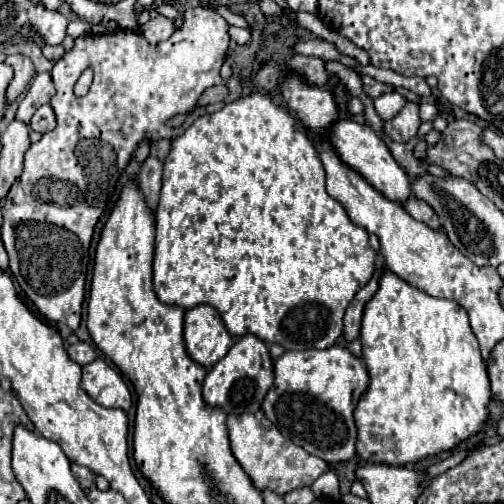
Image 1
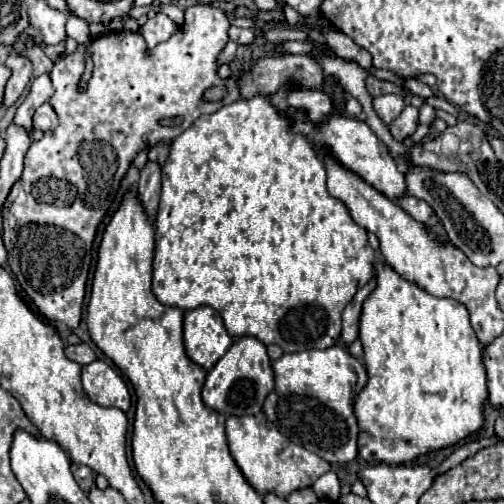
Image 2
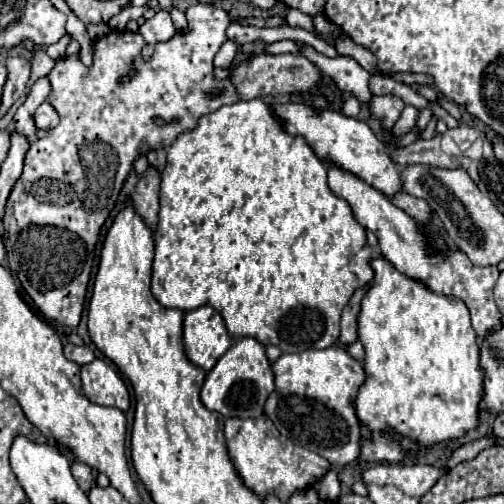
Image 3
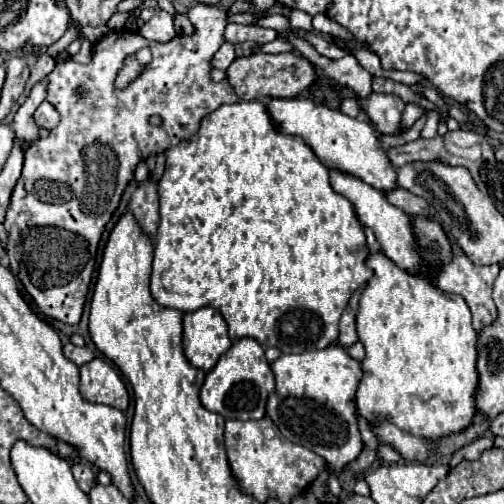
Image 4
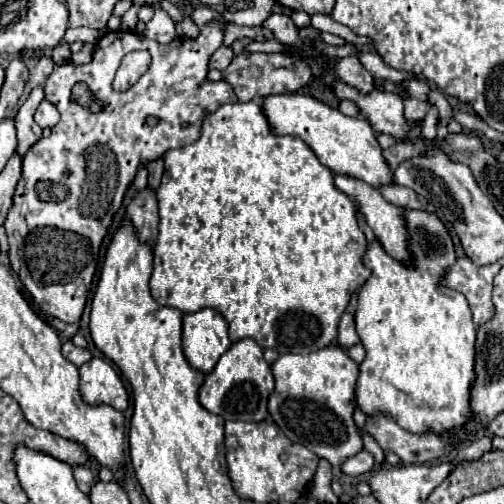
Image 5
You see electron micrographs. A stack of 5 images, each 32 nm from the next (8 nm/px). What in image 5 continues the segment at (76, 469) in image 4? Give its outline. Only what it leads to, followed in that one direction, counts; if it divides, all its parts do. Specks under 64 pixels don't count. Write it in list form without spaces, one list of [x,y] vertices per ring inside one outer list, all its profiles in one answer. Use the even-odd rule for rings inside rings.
[[[78,464],[78,466],[74,466],[72,470],[74,470],[74,478],[76,478],[76,482],[78,482],[78,488],[80,488],[84,494],[90,494],[92,484],[96,482],[96,478],[94,478],[90,466]]]

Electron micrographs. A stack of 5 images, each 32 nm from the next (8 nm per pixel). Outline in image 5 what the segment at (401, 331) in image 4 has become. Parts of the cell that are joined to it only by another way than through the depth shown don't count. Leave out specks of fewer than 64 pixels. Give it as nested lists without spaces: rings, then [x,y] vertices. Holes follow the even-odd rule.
[[[404,212],[404,216],[414,264],[398,264],[382,250],[378,242],[374,242],[364,256],[364,264],[372,270],[372,276],[358,294],[356,332],[366,350],[366,358],[360,364],[356,404],[366,416],[392,416],[398,426],[412,434],[444,434],[462,428],[472,418],[470,390],[476,378],[476,328],[472,324],[466,298],[460,292],[440,286],[440,278],[456,260],[454,244],[446,226],[436,218],[436,214],[430,212]]]

